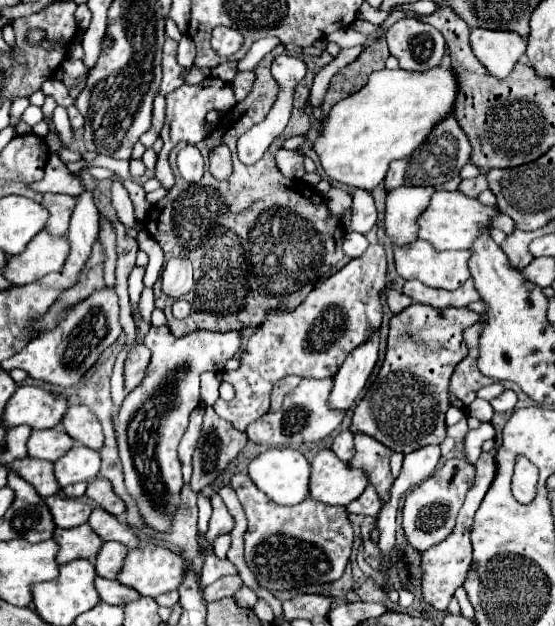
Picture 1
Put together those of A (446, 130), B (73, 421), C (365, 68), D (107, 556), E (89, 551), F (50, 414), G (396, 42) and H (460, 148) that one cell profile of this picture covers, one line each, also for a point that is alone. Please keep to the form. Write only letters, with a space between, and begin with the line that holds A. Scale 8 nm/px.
A H
B
C
D
E
F
G

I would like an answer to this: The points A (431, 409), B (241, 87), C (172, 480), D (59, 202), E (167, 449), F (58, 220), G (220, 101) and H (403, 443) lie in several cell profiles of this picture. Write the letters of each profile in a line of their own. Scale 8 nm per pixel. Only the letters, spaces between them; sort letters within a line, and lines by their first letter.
A H
B
C E
D F
G

